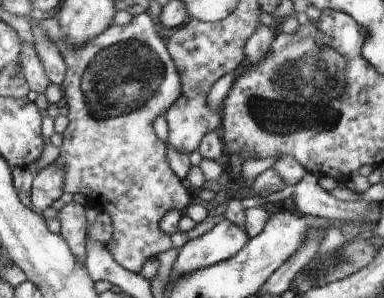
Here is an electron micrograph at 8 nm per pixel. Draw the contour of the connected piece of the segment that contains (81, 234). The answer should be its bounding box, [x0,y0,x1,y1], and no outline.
[59,201,88,264]

